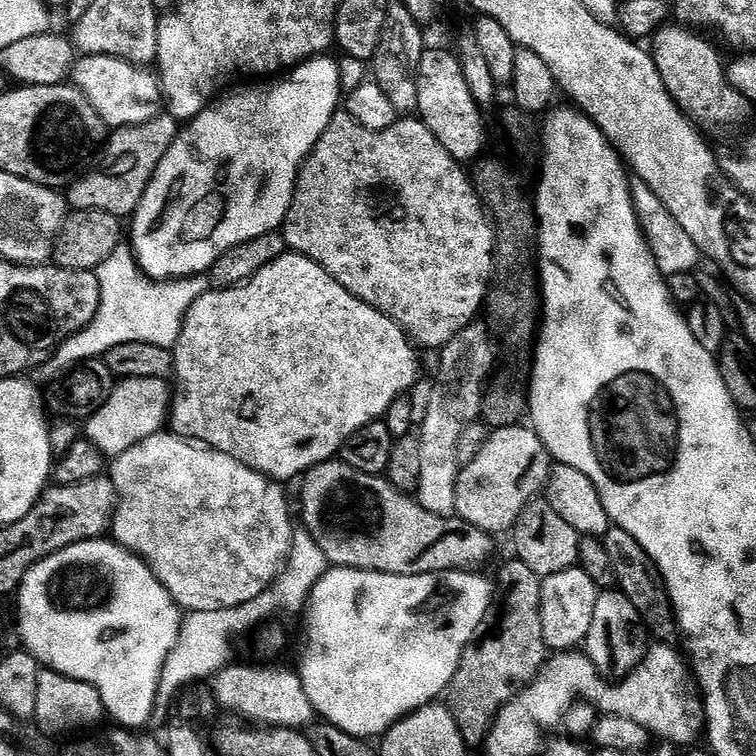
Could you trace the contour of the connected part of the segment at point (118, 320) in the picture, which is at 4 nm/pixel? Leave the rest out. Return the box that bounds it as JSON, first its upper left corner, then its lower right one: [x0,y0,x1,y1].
[34,246,210,381]

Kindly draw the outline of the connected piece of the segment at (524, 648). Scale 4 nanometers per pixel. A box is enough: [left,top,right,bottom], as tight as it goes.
[447,559,550,750]

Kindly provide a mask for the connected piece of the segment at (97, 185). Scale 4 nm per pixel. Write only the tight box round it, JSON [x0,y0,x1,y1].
[66,114,178,218]

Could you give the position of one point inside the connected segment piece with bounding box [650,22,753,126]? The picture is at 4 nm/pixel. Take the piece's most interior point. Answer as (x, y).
(692, 72)

